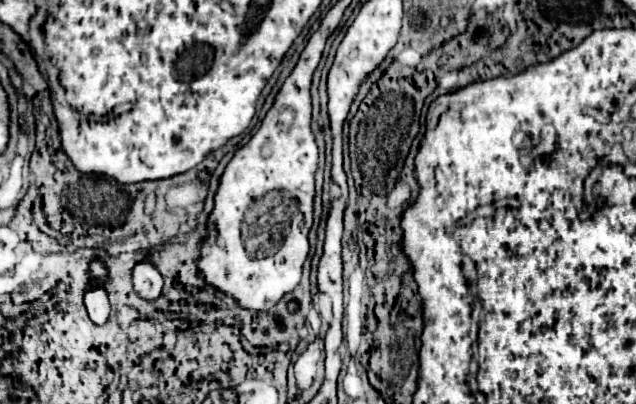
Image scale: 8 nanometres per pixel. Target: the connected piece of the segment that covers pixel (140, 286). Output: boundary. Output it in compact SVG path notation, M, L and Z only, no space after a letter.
M148 262L136 264L132 282L134 282L136 294L144 300L156 300L162 292L162 275L153 264Z

